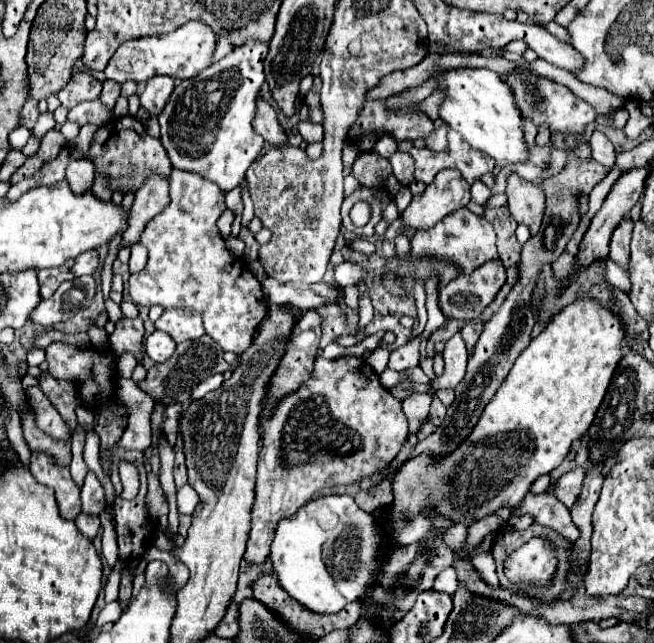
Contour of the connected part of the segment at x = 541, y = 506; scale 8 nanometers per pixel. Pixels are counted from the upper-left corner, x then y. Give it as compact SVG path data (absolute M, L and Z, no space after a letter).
M547 492L527 494L525 500L513 510L513 516L523 516L523 514L531 514L537 524L557 530L561 536L565 536L571 542L579 538L579 528L569 518L569 510L553 494Z

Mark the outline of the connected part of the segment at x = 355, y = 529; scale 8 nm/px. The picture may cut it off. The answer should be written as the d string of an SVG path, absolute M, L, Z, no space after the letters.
M323 496L317 500L309 500L303 504L297 514L291 518L283 518L279 522L269 560L273 562L273 574L277 576L281 588L317 614L335 614L343 610L349 602L361 598L369 586L375 582L381 564L377 562L377 546L379 546L379 530L377 522L371 514L361 510L351 496Z

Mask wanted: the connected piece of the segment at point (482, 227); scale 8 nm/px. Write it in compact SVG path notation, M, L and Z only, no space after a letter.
M461 208L451 212L447 218L439 220L433 228L415 232L415 236L411 236L411 254L415 258L441 258L445 262L455 264L461 274L471 274L483 262L497 258L495 242L497 242L497 234L491 222L473 214L467 208Z

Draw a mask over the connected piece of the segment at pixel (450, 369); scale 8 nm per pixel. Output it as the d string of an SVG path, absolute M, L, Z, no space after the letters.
M455 334L445 350L443 350L443 358L445 358L445 372L435 380L433 384L433 392L439 388L455 388L463 376L465 376L465 366L467 366L467 346L463 342L463 338L459 334Z

